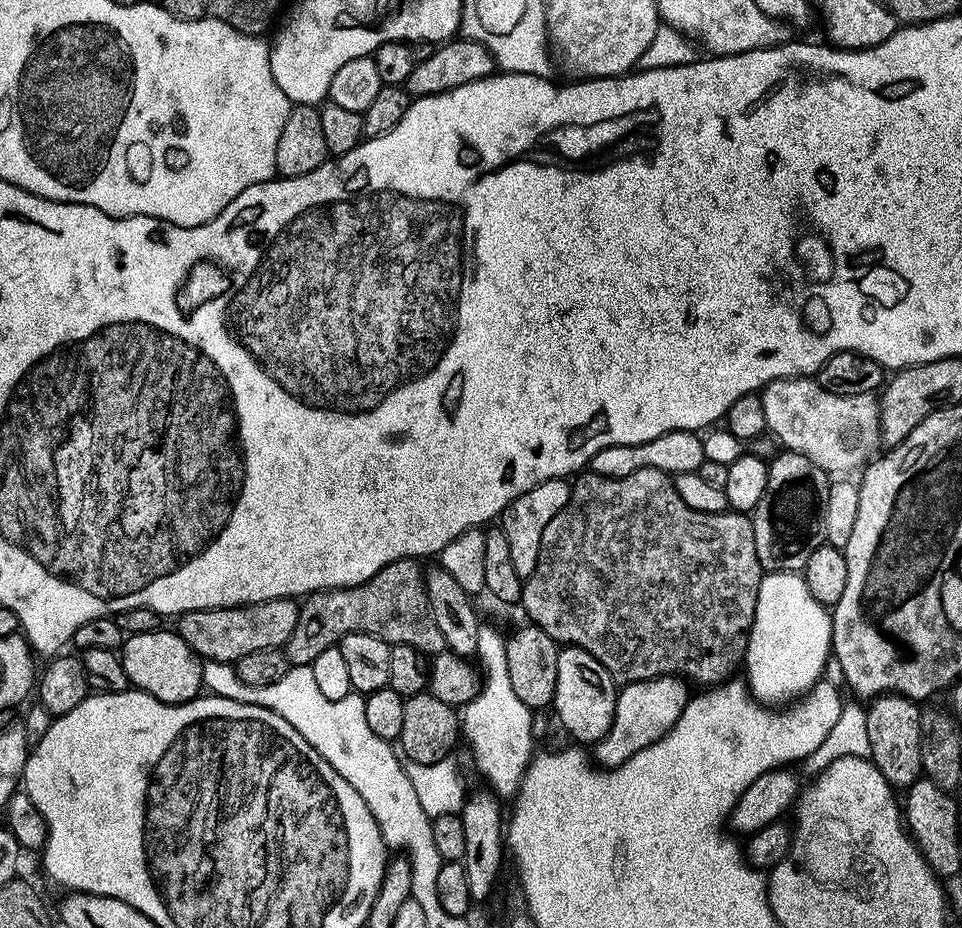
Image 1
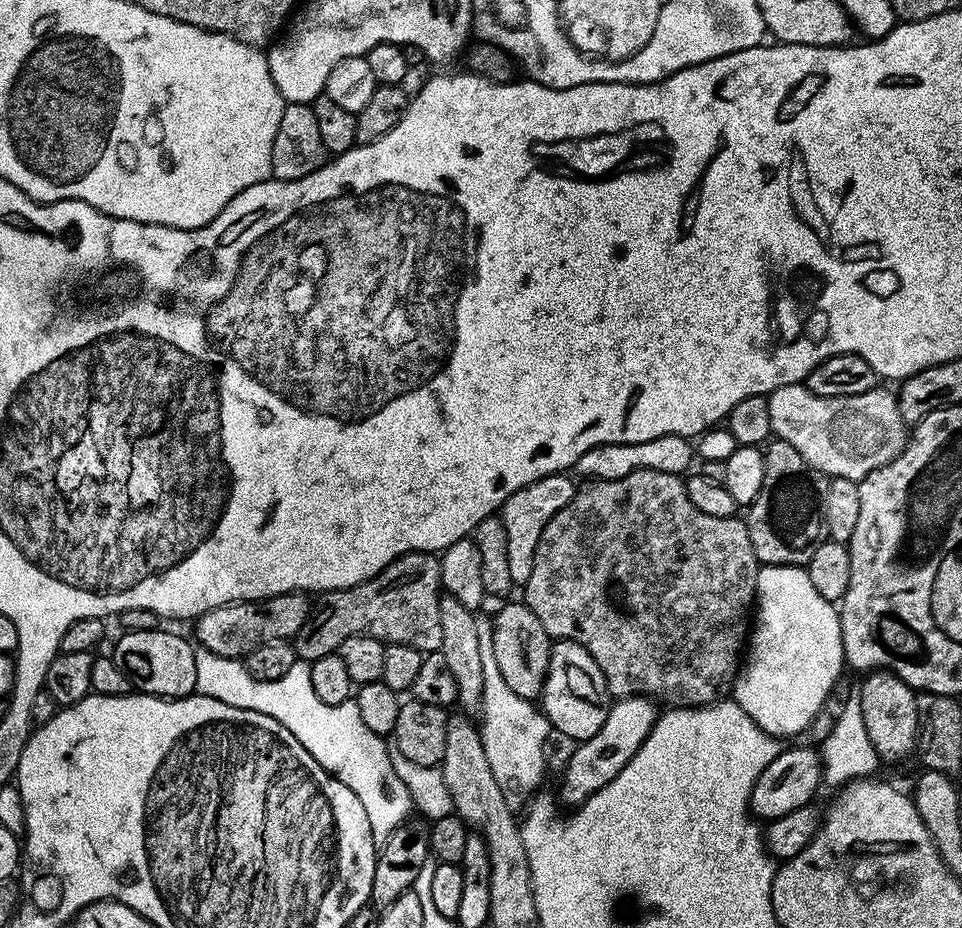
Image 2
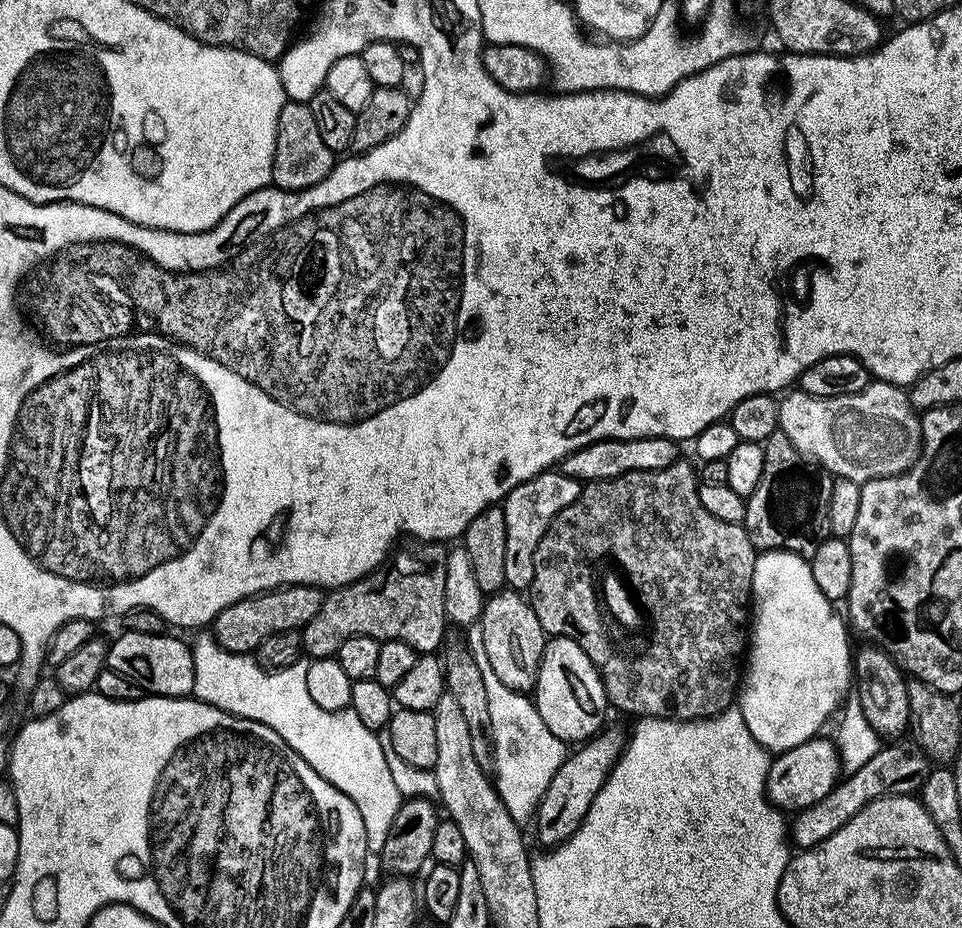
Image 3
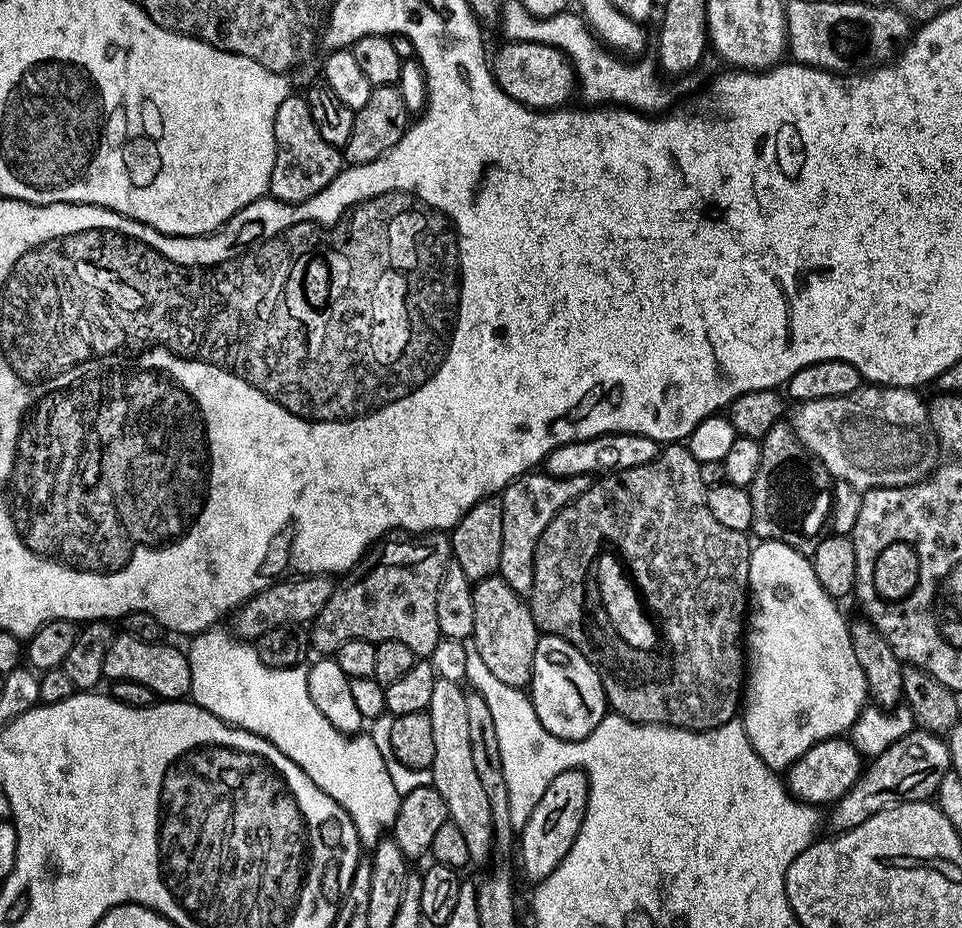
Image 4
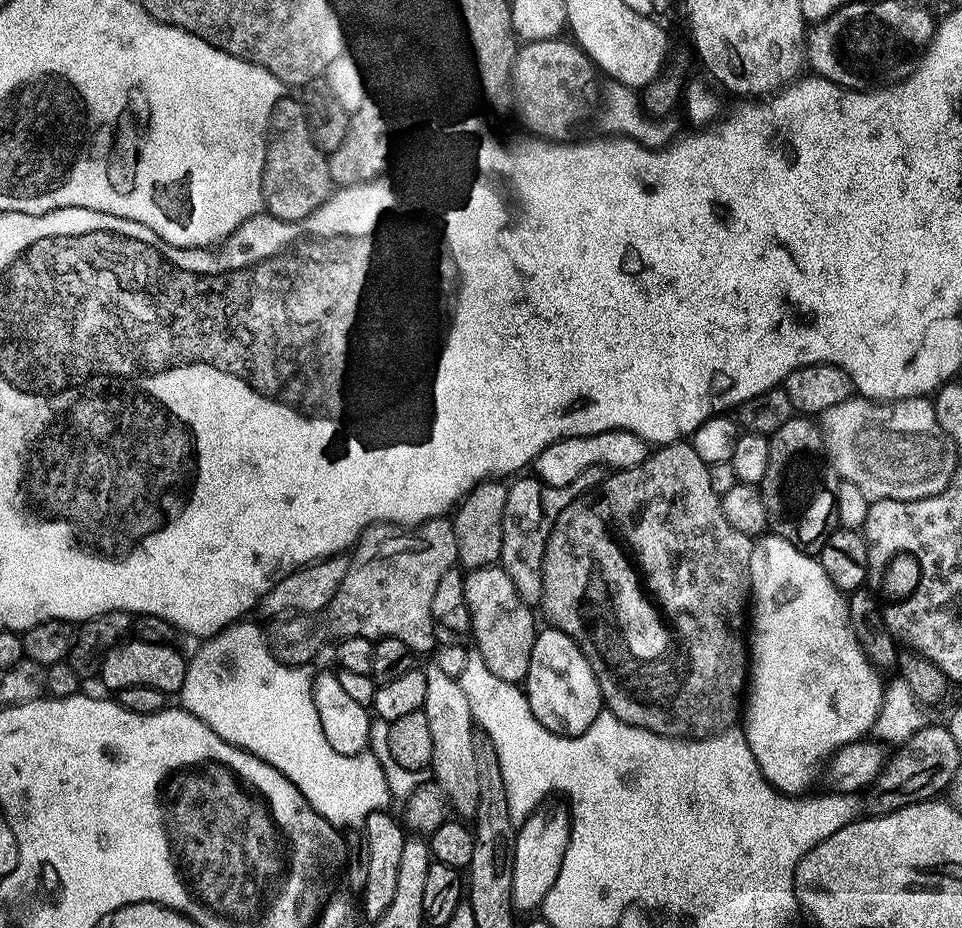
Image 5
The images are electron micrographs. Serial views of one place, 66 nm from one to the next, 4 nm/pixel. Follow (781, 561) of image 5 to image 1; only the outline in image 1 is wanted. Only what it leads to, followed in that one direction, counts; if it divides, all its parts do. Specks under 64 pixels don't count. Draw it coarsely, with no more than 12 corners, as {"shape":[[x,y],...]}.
{"shape":[[764,572],[747,687],[776,706],[812,691],[829,609],[799,572]]}

